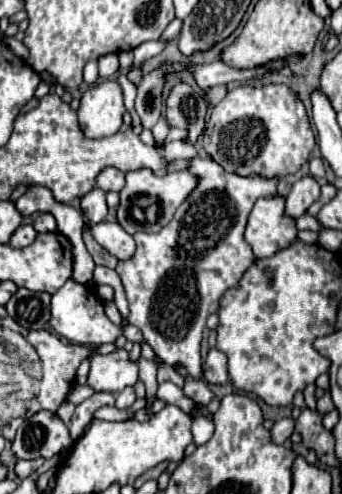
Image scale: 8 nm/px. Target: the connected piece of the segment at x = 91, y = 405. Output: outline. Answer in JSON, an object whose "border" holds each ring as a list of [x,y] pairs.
{"border":[[[94,393],[86,401],[82,401],[76,407],[76,411],[74,411],[72,419],[70,419],[70,435],[72,435],[72,439],[78,439],[82,435],[84,427],[88,425],[88,421],[92,419],[96,409],[100,409],[104,405],[114,405],[114,399],[116,397],[112,393]]]}

